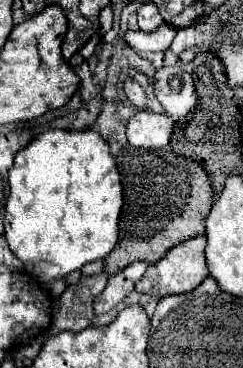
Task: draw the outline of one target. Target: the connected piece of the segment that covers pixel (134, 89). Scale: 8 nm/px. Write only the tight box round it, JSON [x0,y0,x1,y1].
[122,77,146,109]

